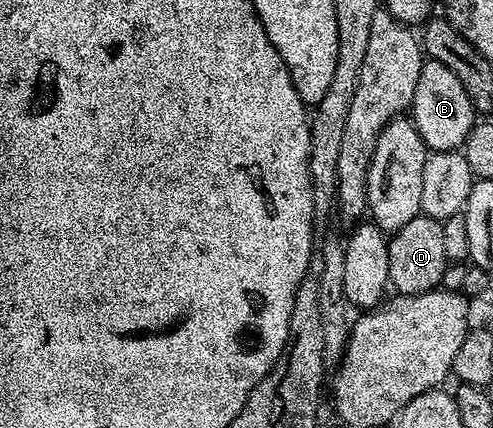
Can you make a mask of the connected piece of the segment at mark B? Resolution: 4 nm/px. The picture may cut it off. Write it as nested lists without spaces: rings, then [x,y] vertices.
[[[423,60],[420,83],[416,83],[414,92],[412,120],[427,150],[439,153],[458,151],[465,146],[470,128],[476,124],[474,104],[468,99],[468,91],[464,91],[464,83],[460,83],[444,63]]]

